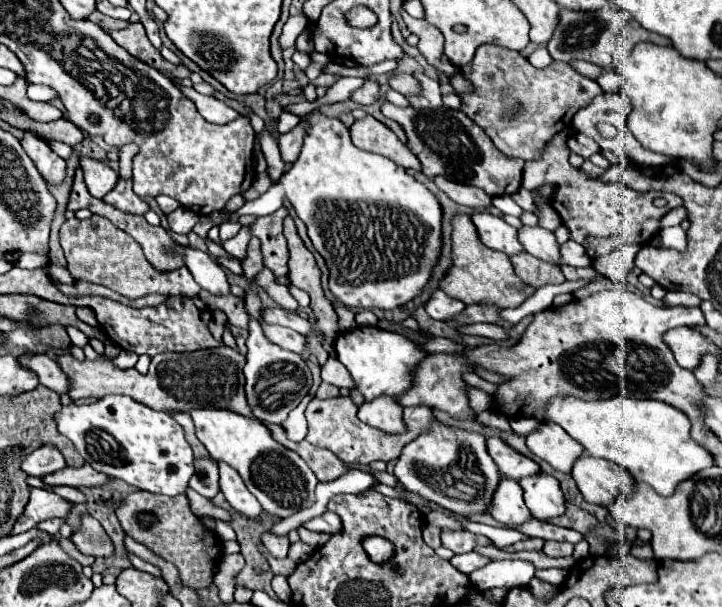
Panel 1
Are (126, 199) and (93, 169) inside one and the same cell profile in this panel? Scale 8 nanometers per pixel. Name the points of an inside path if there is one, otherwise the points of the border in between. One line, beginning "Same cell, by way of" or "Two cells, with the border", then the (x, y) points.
Two cells, with the border (103, 199), (109, 192), (111, 192), (111, 190), (113, 190), (113, 188), (115, 188), (115, 186), (117, 186), (120, 179)

